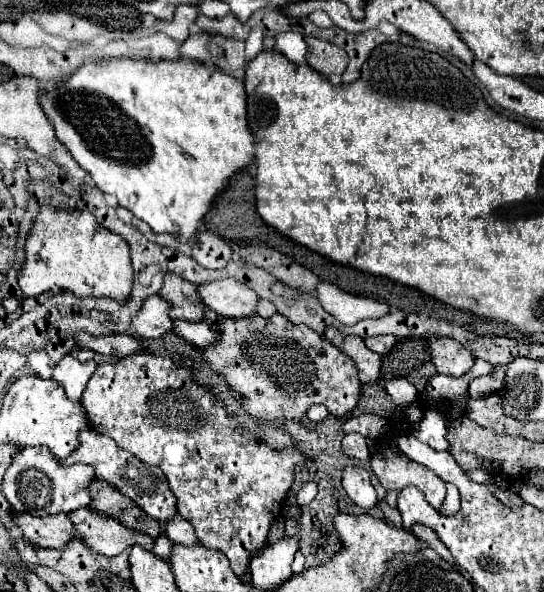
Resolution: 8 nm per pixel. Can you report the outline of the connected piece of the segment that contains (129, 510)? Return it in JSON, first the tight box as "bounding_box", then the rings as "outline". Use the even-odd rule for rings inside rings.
{"bounding_box":[90,481,162,537],"outline":[[[92,481],[90,485],[90,495],[92,495],[92,509],[106,513],[114,519],[118,519],[120,523],[124,523],[130,529],[142,531],[150,537],[158,537],[162,527],[156,519],[152,519],[150,515],[142,513],[142,509],[138,505],[134,505],[134,501],[130,501],[130,497],[126,497],[124,493],[118,493],[118,489],[114,489],[114,485],[110,487],[110,483],[106,481]]]}

